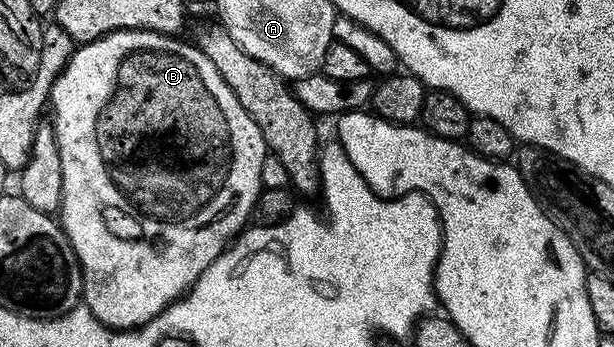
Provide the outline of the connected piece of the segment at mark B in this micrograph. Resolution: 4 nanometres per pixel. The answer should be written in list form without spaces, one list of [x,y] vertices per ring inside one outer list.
[[[119,29],[96,41],[85,41],[72,54],[52,87],[51,120],[54,122],[58,153],[62,159],[62,203],[58,220],[72,244],[84,276],[83,302],[109,329],[134,329],[144,325],[154,320],[166,306],[184,296],[202,275],[202,271],[206,271],[210,263],[214,263],[214,259],[218,259],[218,255],[222,255],[249,224],[252,208],[262,188],[262,163],[266,156],[262,131],[258,131],[254,119],[250,119],[242,103],[238,103],[234,91],[226,87],[214,63],[210,63],[210,59],[206,59],[206,55],[195,44],[188,42],[187,45],[180,39],[176,35],[155,33],[149,29]]]

